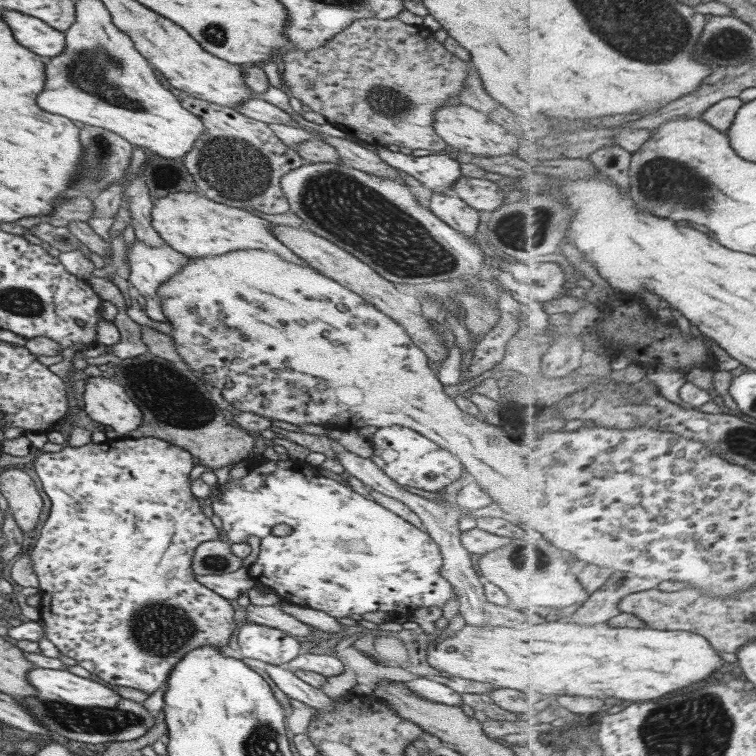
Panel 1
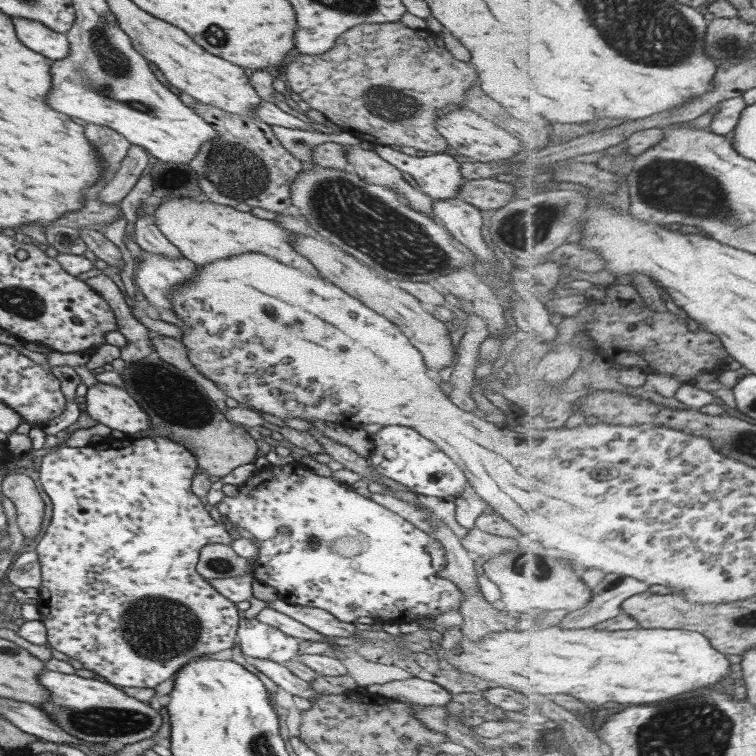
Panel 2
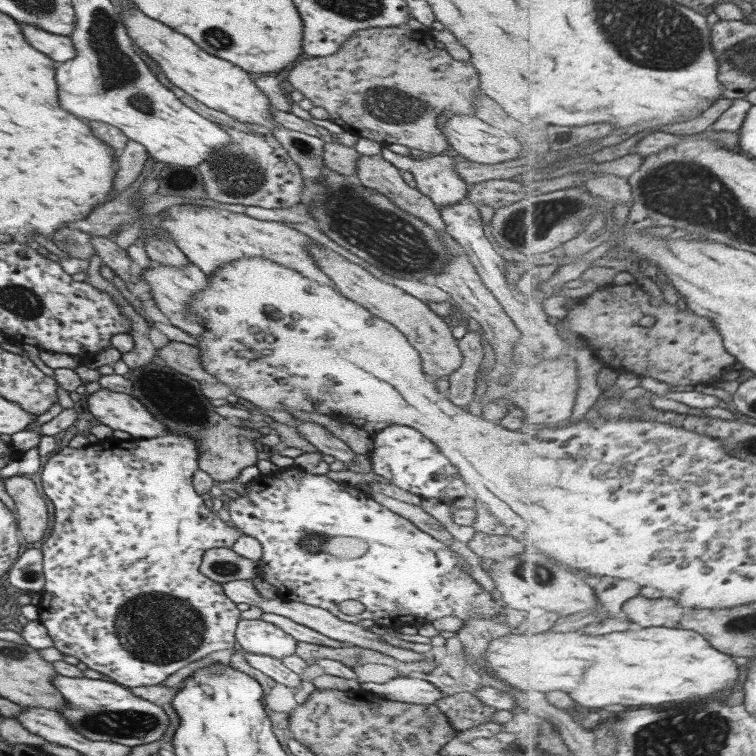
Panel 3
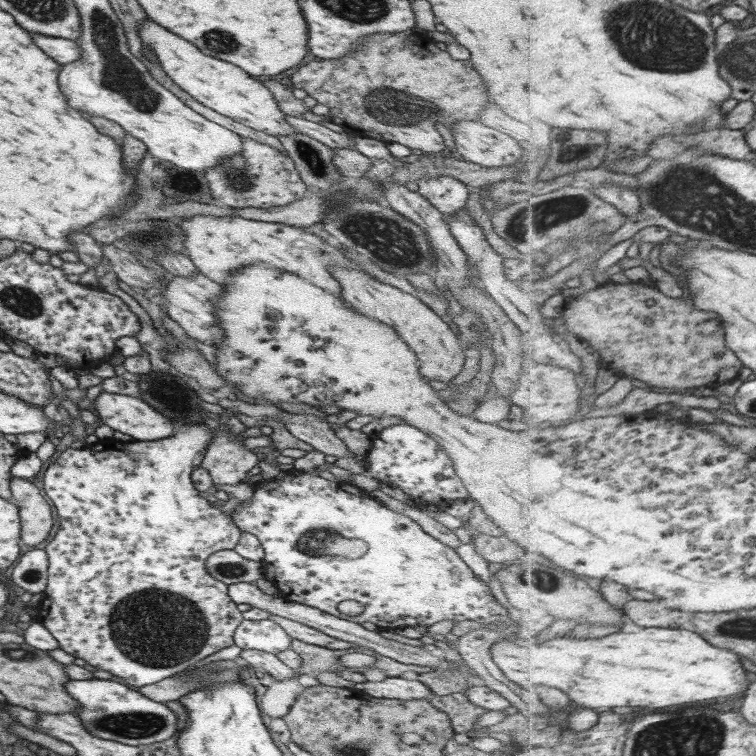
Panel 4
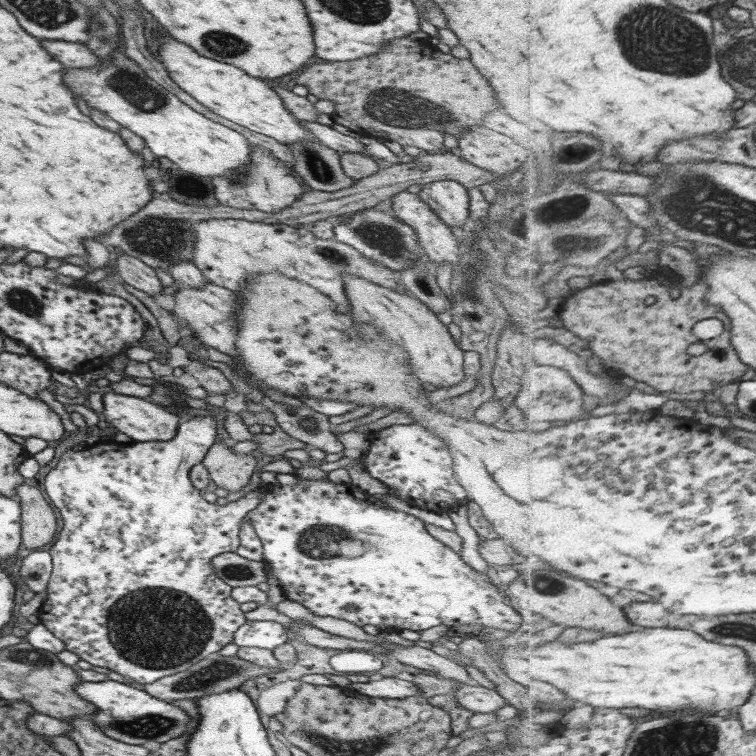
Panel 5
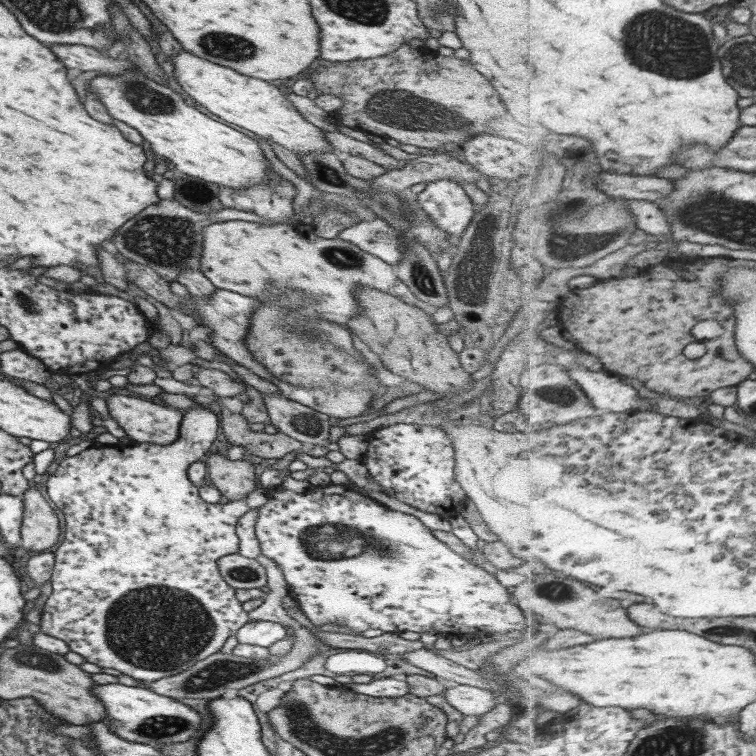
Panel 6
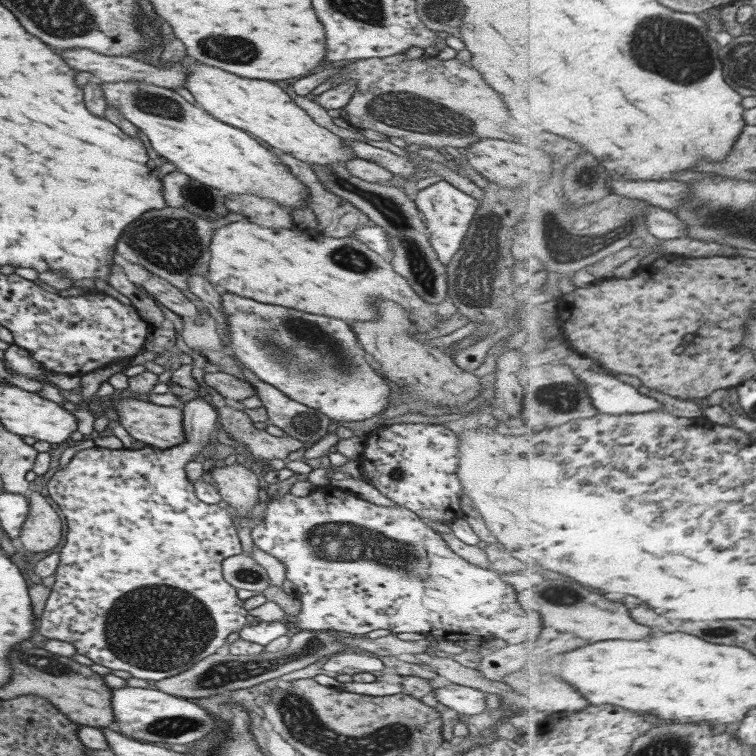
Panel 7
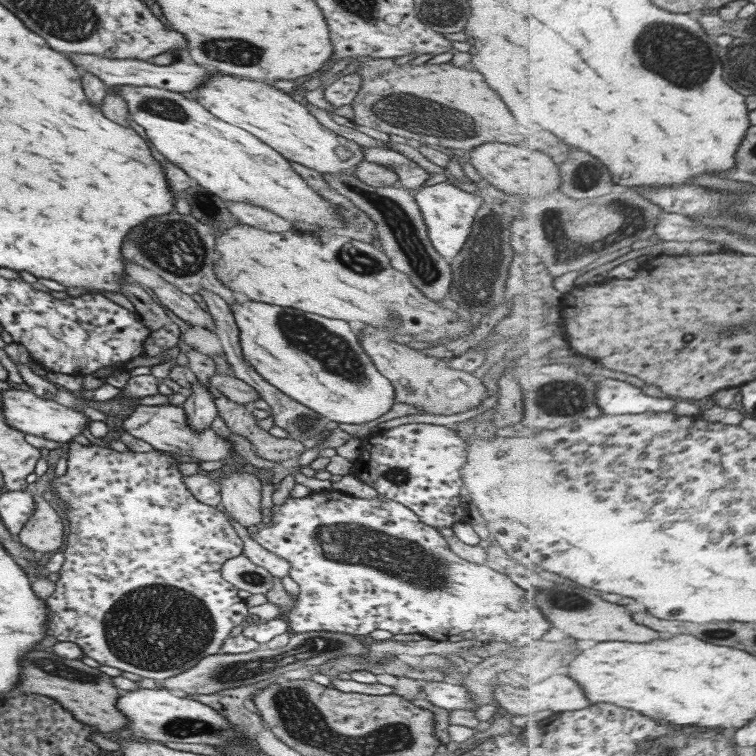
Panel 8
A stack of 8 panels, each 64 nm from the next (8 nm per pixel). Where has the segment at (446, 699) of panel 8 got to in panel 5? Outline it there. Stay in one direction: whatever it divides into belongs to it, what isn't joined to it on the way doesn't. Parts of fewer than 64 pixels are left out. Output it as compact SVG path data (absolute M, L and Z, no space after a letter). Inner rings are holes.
M461 684L453 692L456 701L467 710L475 713L492 713L506 705L493 689L478 684Z

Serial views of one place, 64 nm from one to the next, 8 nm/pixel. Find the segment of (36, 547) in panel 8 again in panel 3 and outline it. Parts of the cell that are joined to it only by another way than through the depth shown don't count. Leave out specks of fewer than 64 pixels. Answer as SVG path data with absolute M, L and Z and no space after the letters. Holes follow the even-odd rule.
M10 476L3 480L5 492L13 499L15 519L20 540L35 542L43 538L47 528L47 506L35 484L24 476Z

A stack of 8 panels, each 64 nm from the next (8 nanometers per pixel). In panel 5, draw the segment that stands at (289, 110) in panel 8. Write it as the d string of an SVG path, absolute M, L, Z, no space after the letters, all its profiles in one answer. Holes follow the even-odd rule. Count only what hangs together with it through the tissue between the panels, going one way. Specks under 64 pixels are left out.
M167 34L159 36L158 54L168 77L211 112L287 146L289 143L314 140L312 134L298 123L299 120L285 110L267 81L253 78L239 68L233 68L233 65L198 55L190 46L173 40Z

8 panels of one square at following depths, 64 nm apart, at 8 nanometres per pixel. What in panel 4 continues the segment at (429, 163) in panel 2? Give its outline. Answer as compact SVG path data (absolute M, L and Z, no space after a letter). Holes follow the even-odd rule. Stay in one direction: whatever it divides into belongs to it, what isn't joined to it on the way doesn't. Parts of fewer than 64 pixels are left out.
M436 176L427 179L419 179L416 182L416 190L423 198L426 198L444 218L465 209L467 200L467 188L462 182L451 176Z

